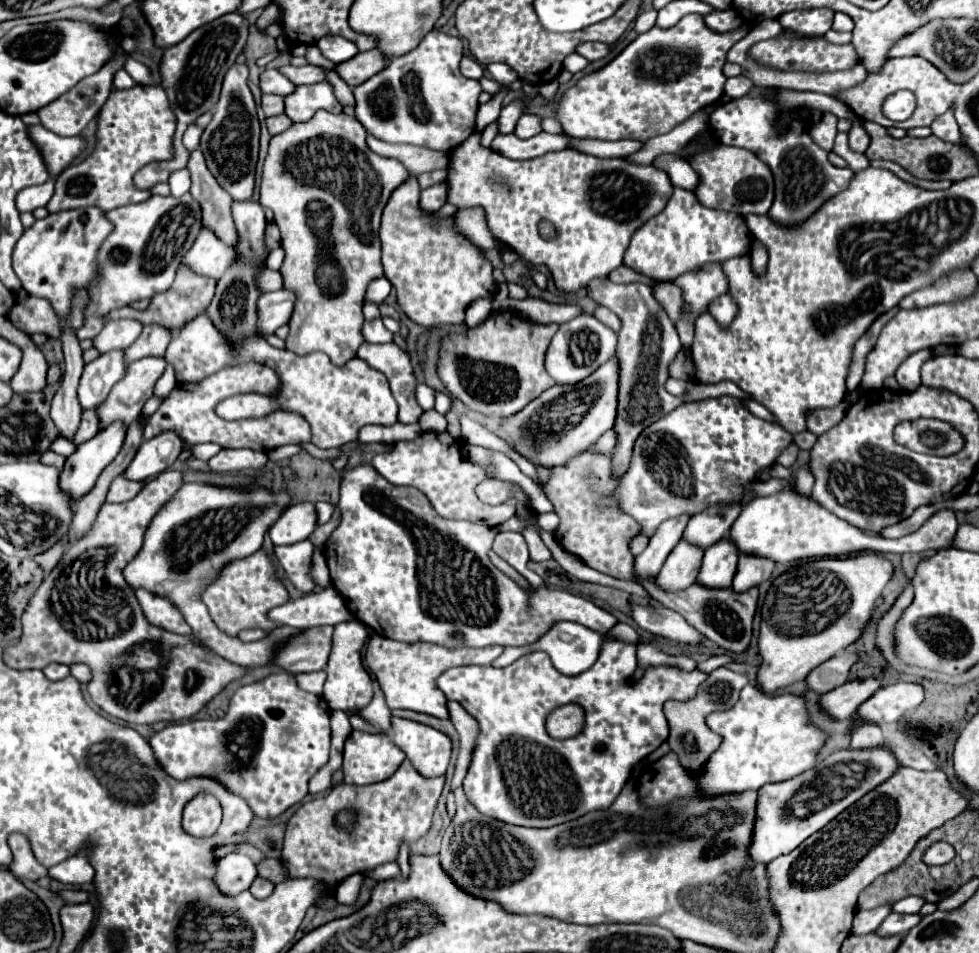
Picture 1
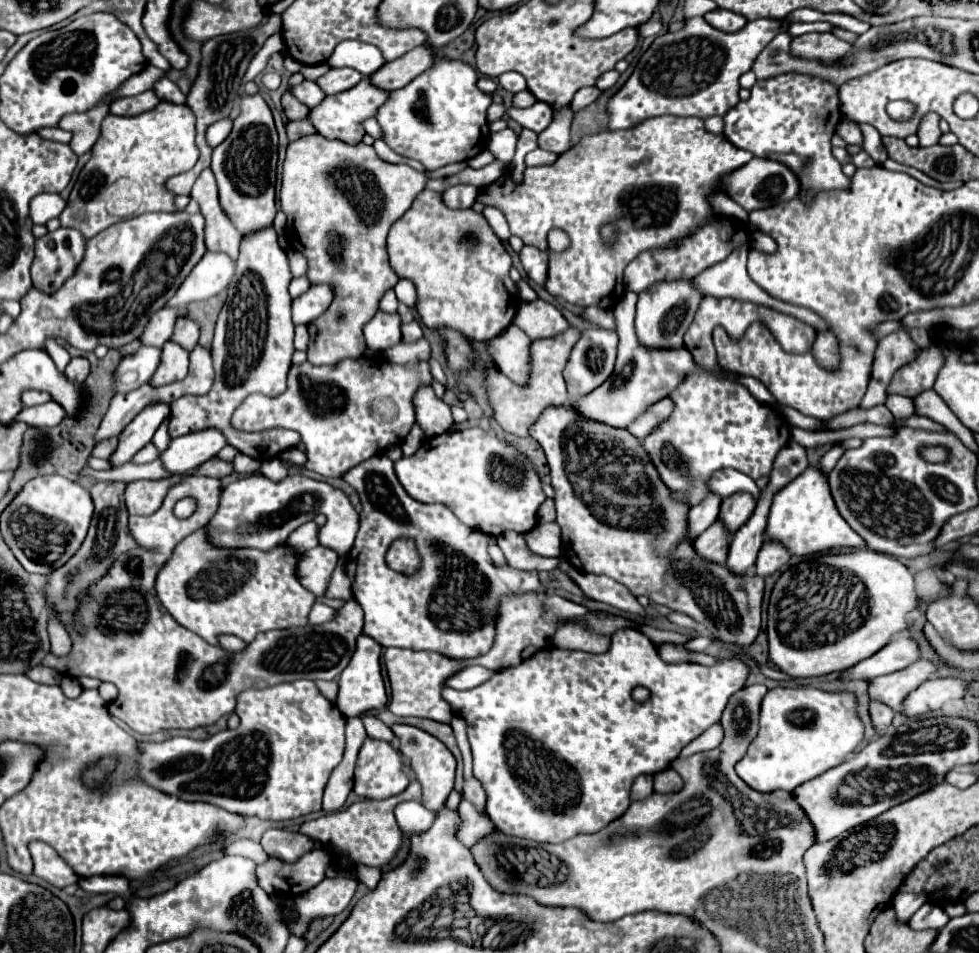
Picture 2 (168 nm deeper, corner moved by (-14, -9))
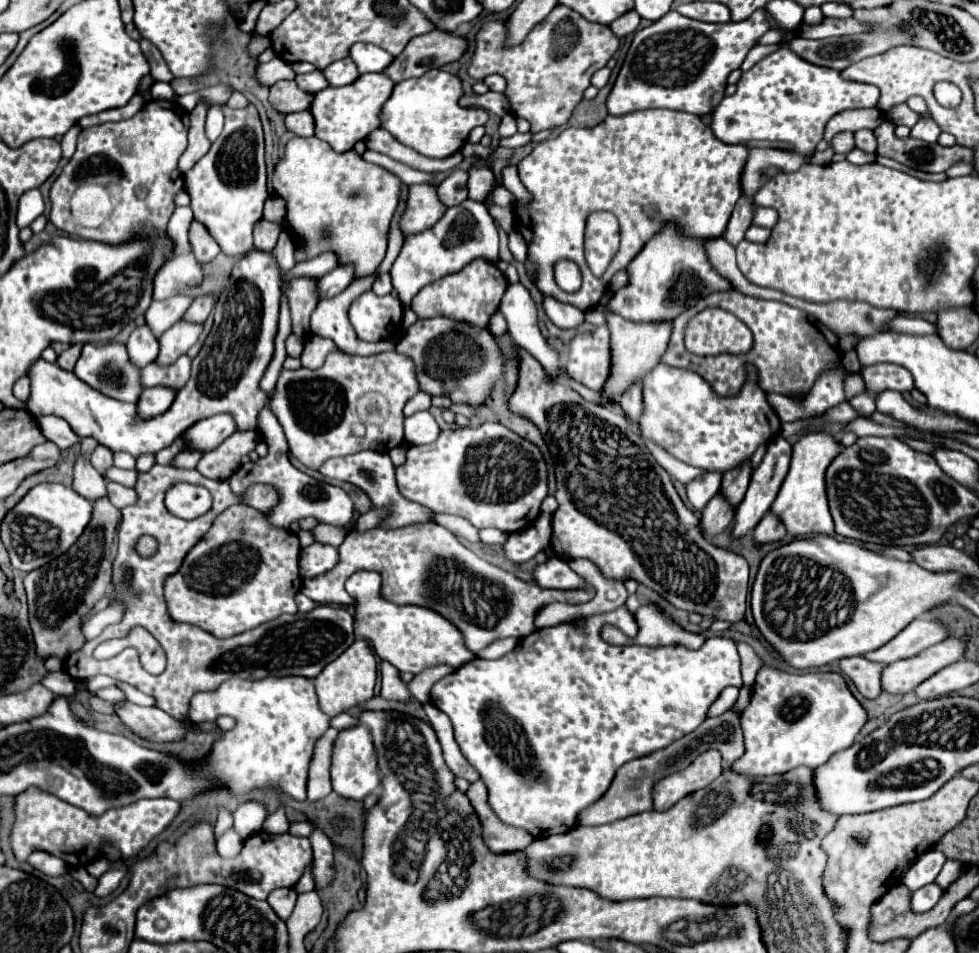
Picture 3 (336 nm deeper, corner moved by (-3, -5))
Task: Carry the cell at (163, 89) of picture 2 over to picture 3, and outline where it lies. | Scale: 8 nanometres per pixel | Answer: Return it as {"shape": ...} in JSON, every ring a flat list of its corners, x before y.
{"shape":[[155,81,155,83,151,85,149,93,151,93,153,99,173,99,173,97,175,97,171,85,169,85,169,83,163,83,163,81]]}

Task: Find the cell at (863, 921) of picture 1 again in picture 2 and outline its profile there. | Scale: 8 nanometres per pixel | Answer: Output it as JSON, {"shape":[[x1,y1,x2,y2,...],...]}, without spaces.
{"shape":[[898,893,894,897,894,909,896,909,896,917,898,921,906,923,910,921,910,917,928,901,926,893]]}

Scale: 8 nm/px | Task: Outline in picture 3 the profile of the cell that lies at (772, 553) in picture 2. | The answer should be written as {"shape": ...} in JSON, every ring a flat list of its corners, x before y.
{"shape":[[767,513,767,517,763,517,763,521,759,521,759,525,753,529,753,541,757,545,775,543,781,541,783,537,785,537,785,527,773,513]]}

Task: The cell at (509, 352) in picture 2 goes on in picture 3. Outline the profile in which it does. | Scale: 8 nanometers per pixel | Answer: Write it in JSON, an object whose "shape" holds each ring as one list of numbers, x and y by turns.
{"shape":[[517,347,517,359,519,359,519,379,517,379,517,387,509,399,509,411,513,415,519,415,527,421,531,421,543,435,547,447,549,447,549,453,553,457,553,465,555,465,555,481,557,481,557,489,555,489,555,499,559,503,557,511,553,513,553,539,551,539,551,551,561,557,561,559,591,559,591,563,597,565,597,569,601,571,603,577,609,577,611,581,627,581,627,579,635,579,637,583,643,583,645,587,653,589,655,593,659,593,665,601,669,601,673,607,677,609,685,609,689,613,699,613,703,617,711,617,715,621,729,621,729,623,737,623,743,619,745,615,745,599,747,599,747,589,749,589,749,565,747,561,737,555,737,553,731,553,727,549,721,549,721,547,715,547,713,543,709,543,701,531,699,531,699,519,697,515,687,509,687,505,681,501,681,497,677,495,673,483,671,483,671,477,669,473,655,461,655,457,651,455,651,451,647,449,645,441,639,437,637,429,619,413,613,413,611,409,607,407,599,407,591,401,585,401,577,391,573,391,571,387,567,385,561,385,561,383,553,383,547,379,541,363,523,347]]}

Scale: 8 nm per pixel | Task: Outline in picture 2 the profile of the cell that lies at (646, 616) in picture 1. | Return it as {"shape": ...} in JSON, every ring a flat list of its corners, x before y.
{"shape":[[570,567,568,577,580,587,580,591,594,599,594,601,604,601,612,607,618,607,622,611,634,613,638,617,644,617,644,607,636,601,636,597,618,581,606,577,606,575,594,575,594,573,584,573,580,569]]}

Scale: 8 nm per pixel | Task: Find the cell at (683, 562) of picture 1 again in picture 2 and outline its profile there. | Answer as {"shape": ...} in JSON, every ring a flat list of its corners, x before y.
{"shape":[[716,519,702,535,696,537,694,547,696,551,716,563,726,563,728,557,728,545,730,545,730,531,726,531,724,523]]}

